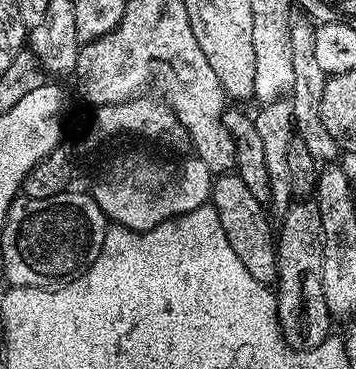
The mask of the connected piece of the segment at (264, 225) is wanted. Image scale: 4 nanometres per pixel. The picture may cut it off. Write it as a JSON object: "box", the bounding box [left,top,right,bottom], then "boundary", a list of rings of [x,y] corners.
{"box":[211,172,277,284],"boundary":[[[235,172],[218,174],[213,179],[211,205],[219,216],[219,222],[223,224],[223,232],[227,232],[227,240],[231,240],[231,248],[235,248],[235,256],[239,256],[239,260],[243,260],[247,272],[251,272],[251,276],[255,276],[255,280],[260,282],[266,284],[276,283],[277,243],[275,241],[275,232],[273,228],[269,228],[269,220],[265,216],[266,207],[259,200],[255,200],[251,188],[247,188],[247,184],[243,184],[243,180]]]}

